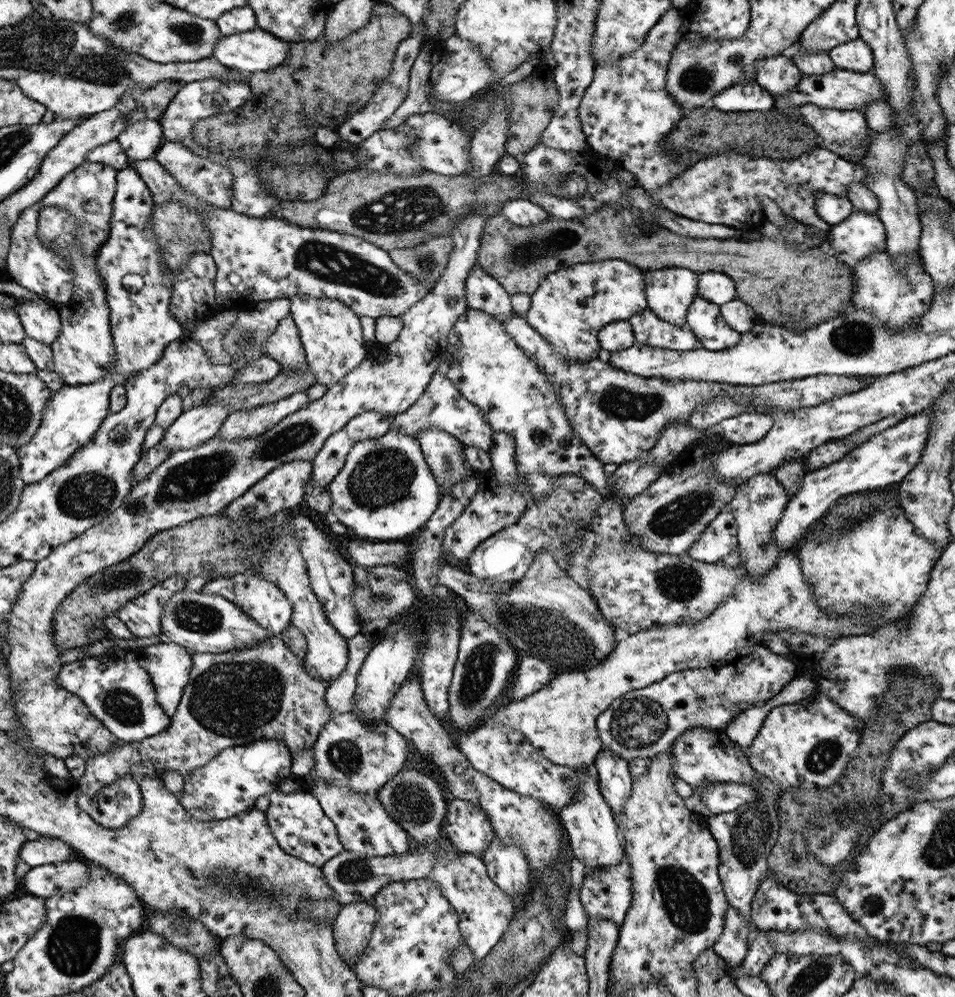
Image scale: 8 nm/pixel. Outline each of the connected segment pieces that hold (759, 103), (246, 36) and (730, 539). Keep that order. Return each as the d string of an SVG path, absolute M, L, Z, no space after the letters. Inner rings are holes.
M743 80L718 93L713 108L724 112L767 111L775 106L776 100L766 93L755 80Z
M256 27L232 36L222 36L213 56L224 66L251 74L282 65L291 56L291 48L283 39Z
M722 509L687 553L698 562L718 563L732 550L737 550L737 528L730 509Z

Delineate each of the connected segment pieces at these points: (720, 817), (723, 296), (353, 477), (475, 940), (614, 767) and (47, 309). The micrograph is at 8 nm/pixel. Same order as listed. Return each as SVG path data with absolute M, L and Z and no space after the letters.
M754 771L757 774L758 786L753 789L758 794L758 802L744 804L735 812L709 815L706 819L706 828L718 843L720 864L718 874L728 900L728 905L734 908L745 920L749 920L749 940L757 937L759 929L751 919L751 902L754 900L759 882L765 879L769 868L767 858L779 838L778 801L785 793L774 781Z
M723 272L699 274L697 295L716 305L724 305L738 298L735 280Z
M388 430L381 438L370 438L357 442L348 453L343 469L327 486L333 500L330 513L338 522L353 530L353 534L362 540L394 541L419 533L432 513L436 510L444 490L437 486L436 479L425 461L421 446L414 437Z
M442 853L434 863L434 868L425 880L437 882L442 896L454 907L456 915L462 918L460 934L466 945L472 949L475 960L472 966L477 965L484 957L490 956L494 945L502 938L514 915L514 902L489 876L483 858L474 854L448 855Z
M603 748L596 755L593 766L598 771L602 797L606 800L606 805L610 806L613 817L618 818L632 794L633 777L628 761Z
M21 300L17 314L30 338L44 344L53 344L60 337L63 326L62 311L57 306L51 306L47 300Z

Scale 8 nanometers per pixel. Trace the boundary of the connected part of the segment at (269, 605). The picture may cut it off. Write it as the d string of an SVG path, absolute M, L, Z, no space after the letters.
M245 572L232 577L212 579L201 588L201 591L206 594L219 594L222 598L234 602L236 606L247 611L257 623L260 623L260 626L266 628L272 635L279 635L284 629L292 625L294 604L287 600L284 591L277 584L253 574Z

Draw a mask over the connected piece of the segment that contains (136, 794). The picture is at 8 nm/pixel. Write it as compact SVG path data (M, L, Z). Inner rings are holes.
M130 776L120 778L118 782L114 782L112 786L104 786L100 789L100 794L96 794L94 798L81 796L79 806L87 812L93 819L98 821L104 828L110 830L120 830L124 825L135 816L142 812L142 794L137 781Z

